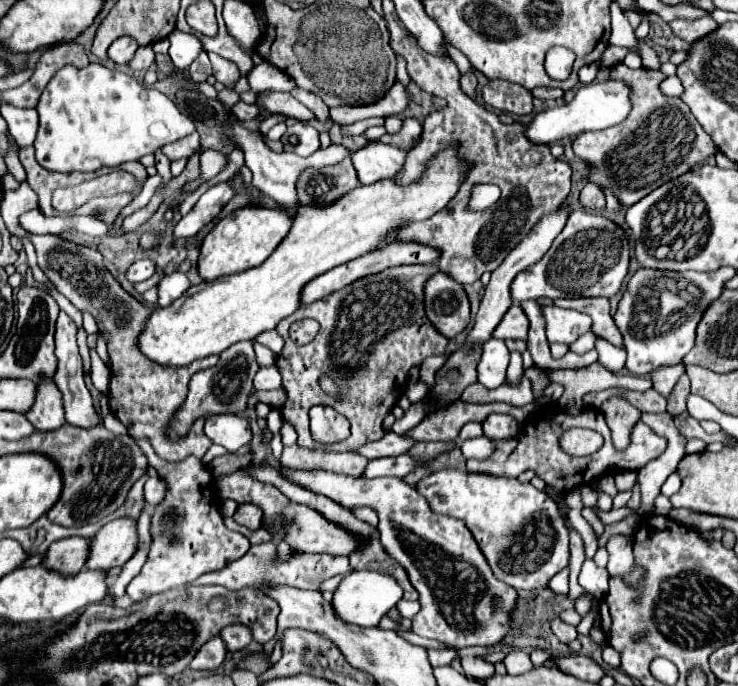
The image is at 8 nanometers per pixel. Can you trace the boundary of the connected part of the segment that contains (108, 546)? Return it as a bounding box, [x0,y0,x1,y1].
[86,518,138,568]

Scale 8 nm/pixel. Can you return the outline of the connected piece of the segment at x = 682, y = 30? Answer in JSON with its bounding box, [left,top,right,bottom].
[670,16,718,44]

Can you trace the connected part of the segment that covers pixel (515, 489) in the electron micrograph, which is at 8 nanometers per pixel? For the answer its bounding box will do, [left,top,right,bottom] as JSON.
[416,468,570,588]

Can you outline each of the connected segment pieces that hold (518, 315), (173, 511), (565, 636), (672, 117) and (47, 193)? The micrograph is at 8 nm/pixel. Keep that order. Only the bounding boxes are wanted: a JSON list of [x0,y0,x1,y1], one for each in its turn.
[[494,304,528,340],[128,440,250,602],[550,620,578,644],[572,64,718,206],[20,146,96,216]]

